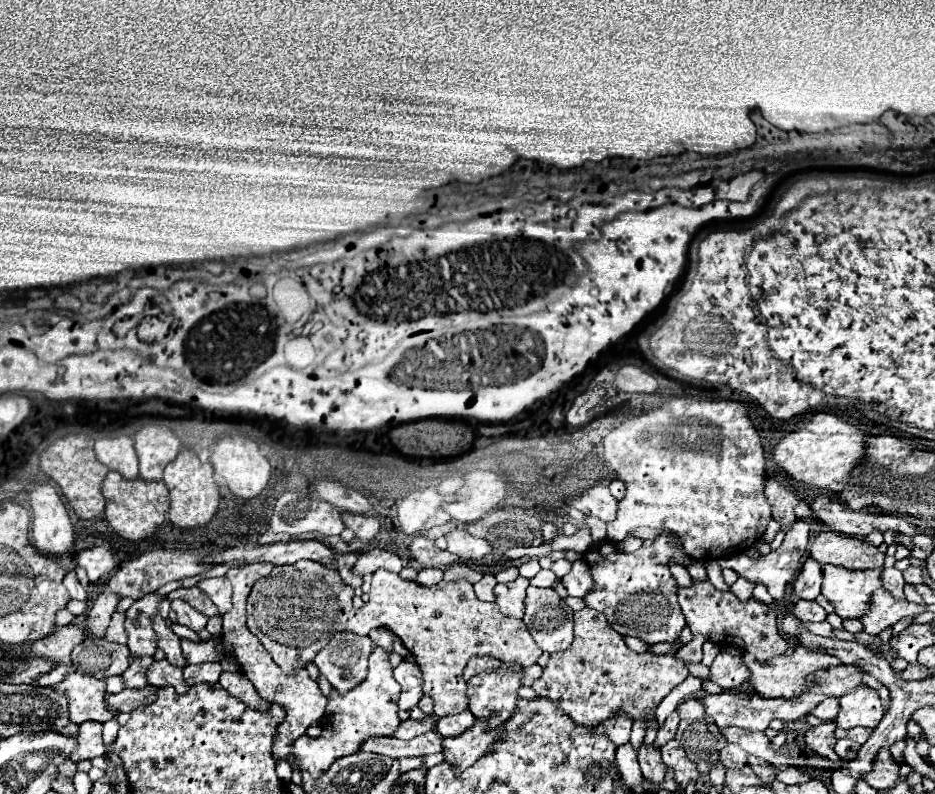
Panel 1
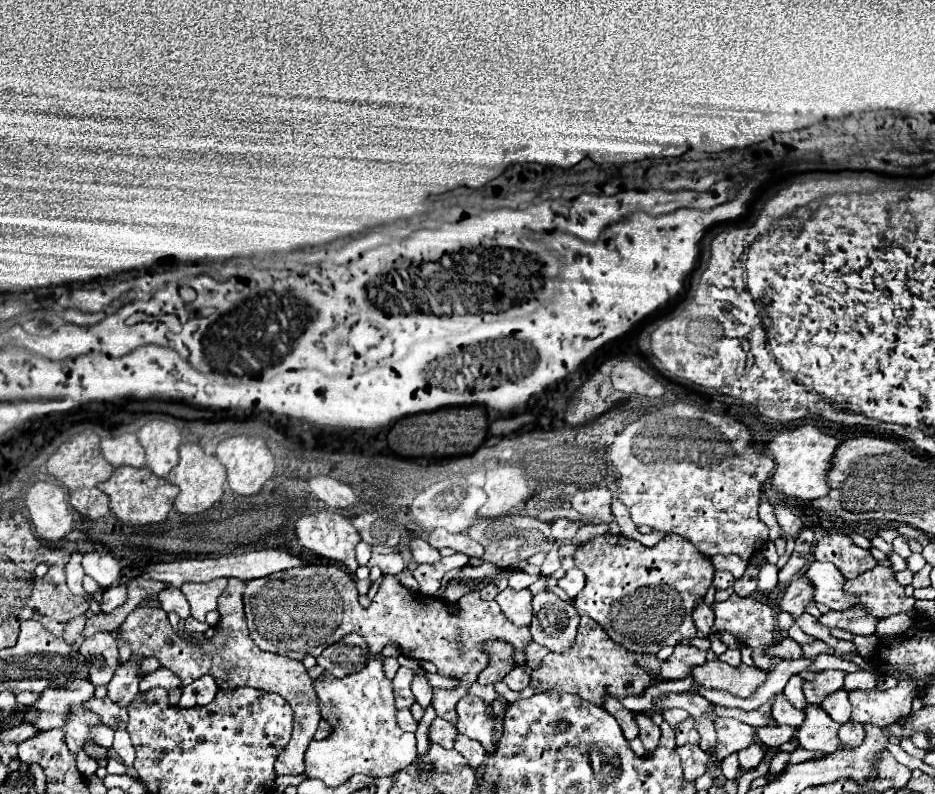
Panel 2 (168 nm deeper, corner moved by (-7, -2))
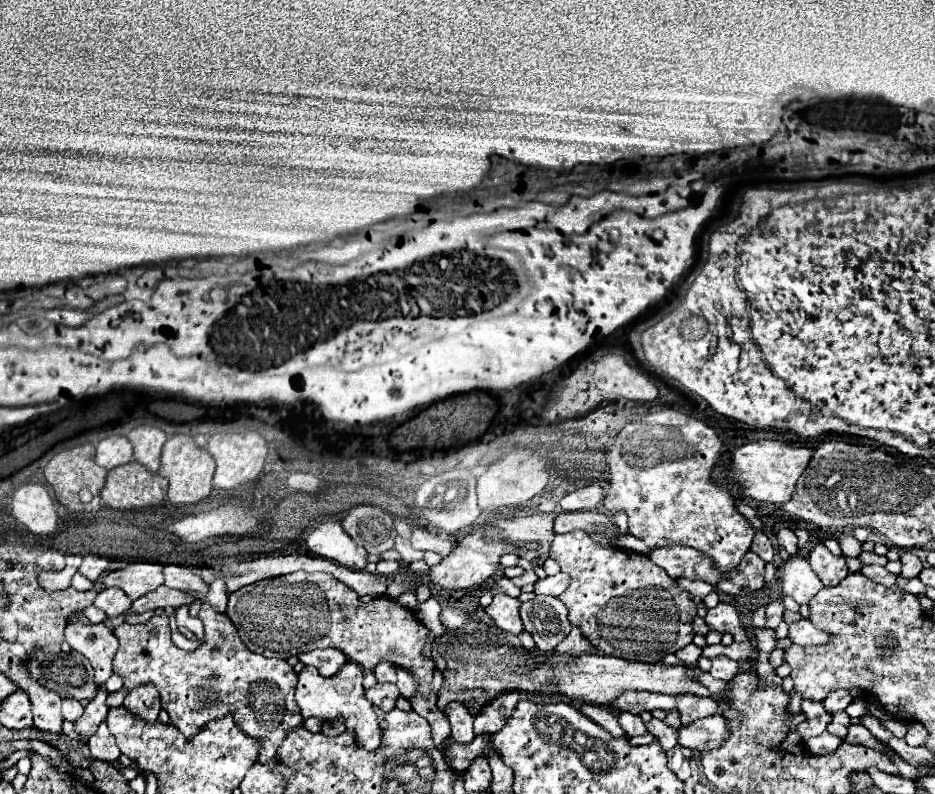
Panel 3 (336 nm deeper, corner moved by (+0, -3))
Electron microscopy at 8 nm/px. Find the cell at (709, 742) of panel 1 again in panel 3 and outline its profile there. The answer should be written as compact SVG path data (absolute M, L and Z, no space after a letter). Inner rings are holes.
M651 718L647 722L647 730L649 730L649 734L653 734L657 738L657 742L661 744L661 748L665 752L671 750L677 744L677 730L671 728L671 726L667 726L665 722L661 722L657 718Z

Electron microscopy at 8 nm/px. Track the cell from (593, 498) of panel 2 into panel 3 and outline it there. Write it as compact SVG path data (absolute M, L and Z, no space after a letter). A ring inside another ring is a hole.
M591 484L585 488L579 488L565 498L561 498L559 506L563 512L577 512L577 510L597 510L603 502L603 490L599 484Z

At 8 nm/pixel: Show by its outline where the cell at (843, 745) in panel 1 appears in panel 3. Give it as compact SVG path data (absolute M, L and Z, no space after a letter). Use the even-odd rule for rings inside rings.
M837 712L837 714L831 714L831 724L827 726L827 732L839 736L841 740L847 736L847 728L849 728L849 722L851 718L847 716L847 712Z

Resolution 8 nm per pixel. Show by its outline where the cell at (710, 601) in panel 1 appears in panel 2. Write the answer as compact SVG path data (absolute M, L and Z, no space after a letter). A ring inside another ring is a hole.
M732 593L732 597L722 601L722 603L716 601L712 605L712 609L714 609L714 615L716 615L714 625L712 625L712 633L724 633L724 631L732 633L740 643L752 647L754 663L760 665L760 669L772 669L774 657L766 653L766 647L774 645L774 627L776 627L774 611L766 603L760 603L760 601L752 599L752 597L744 599L740 595L736 595L736 593Z

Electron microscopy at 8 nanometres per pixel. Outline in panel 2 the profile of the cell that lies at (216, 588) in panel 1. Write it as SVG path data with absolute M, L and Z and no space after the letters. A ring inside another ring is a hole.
M216 579L208 583L184 583L182 591L188 597L192 617L198 621L204 621L204 615L212 609L216 609L216 599L226 589L228 579Z

